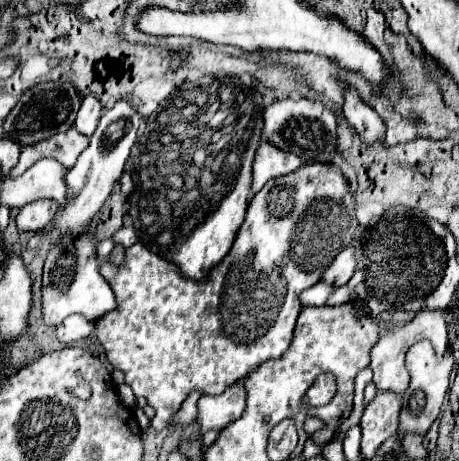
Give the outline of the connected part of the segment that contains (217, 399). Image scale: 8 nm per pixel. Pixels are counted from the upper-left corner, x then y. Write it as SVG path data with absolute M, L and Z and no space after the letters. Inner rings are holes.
M238 381L230 385L220 395L204 395L198 401L198 425L200 435L204 435L210 429L224 429L228 423L232 423L236 417L242 415L246 407L246 389L244 383Z

